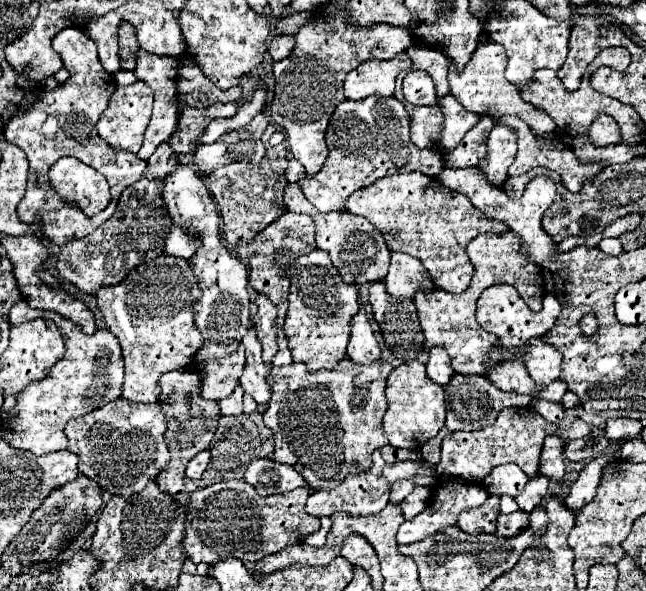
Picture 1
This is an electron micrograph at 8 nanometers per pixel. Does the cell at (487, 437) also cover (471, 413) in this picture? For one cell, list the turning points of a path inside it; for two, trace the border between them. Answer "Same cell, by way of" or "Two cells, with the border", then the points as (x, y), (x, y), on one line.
Two cells, with the border (435, 465), (441, 460), (441, 445), (448, 434), (455, 431), (481, 430), (494, 424), (498, 414), (505, 409), (528, 408)

